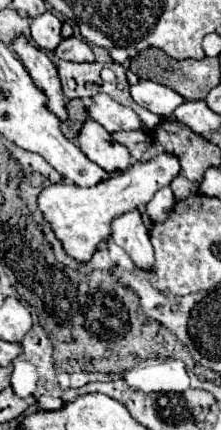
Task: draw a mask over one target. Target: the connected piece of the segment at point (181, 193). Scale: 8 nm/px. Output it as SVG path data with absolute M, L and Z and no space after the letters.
M177 175L173 181L171 181L171 189L173 189L173 195L177 201L189 197L189 193L197 193L199 191L199 183L195 181L189 181L185 175Z

